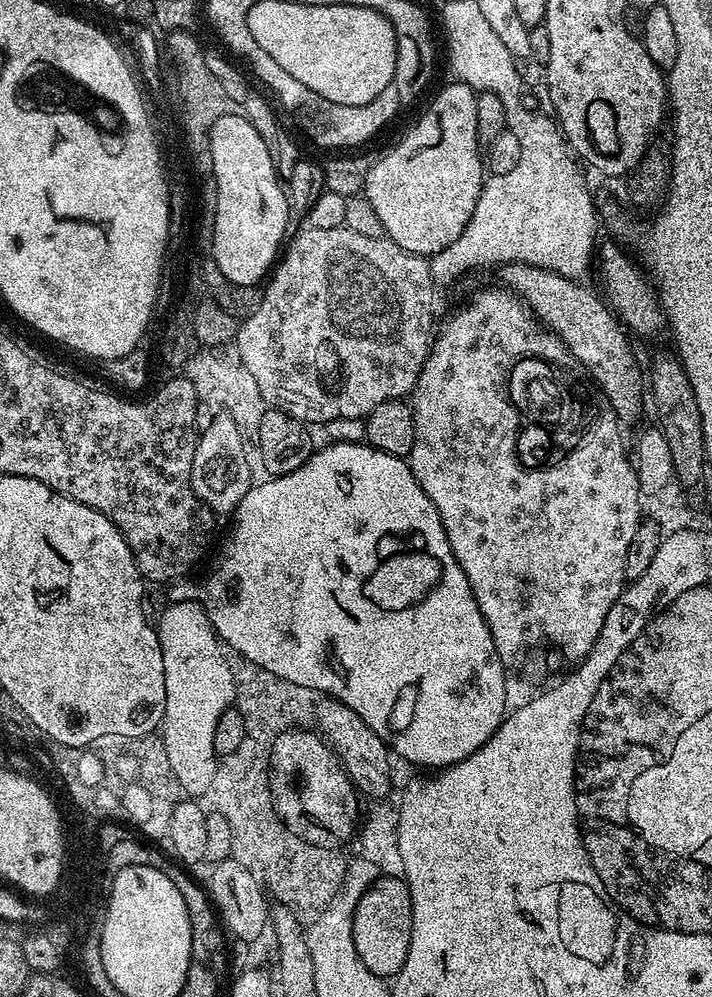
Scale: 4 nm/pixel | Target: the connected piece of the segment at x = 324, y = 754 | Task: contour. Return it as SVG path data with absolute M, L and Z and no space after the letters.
M289 729L277 741L273 753L274 802L280 807L281 816L295 832L299 832L299 836L305 836L318 845L336 844L351 831L355 801L340 765L327 751L331 744L319 731L304 731L308 730Z

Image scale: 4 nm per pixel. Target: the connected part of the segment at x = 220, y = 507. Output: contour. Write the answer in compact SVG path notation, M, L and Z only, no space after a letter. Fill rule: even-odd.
M216 416L208 430L197 437L194 462L191 463L191 489L211 511L231 515L253 484L245 458L244 437L234 416Z

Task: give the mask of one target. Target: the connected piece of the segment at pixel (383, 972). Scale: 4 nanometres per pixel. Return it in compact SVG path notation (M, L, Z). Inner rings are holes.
M382 877L375 880L362 894L354 910L352 923L354 950L362 958L362 966L370 974L381 978L394 978L410 954L410 934L412 933L412 899L408 884L396 877Z

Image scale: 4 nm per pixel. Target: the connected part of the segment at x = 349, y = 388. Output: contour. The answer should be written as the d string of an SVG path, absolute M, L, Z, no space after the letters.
M305 227L296 237L287 241L270 279L263 285L265 296L263 308L245 325L240 337L240 347L244 361L248 364L252 374L259 381L264 396L268 400L276 401L277 409L292 416L305 425L328 424L331 420L356 420L367 417L374 410L374 406L382 406L387 400L399 400L411 393L416 385L418 374L422 366L428 361L430 341L434 336L432 328L432 299L437 289L432 283L430 266L425 257L410 254L402 250L390 239L365 238L362 234L354 234L349 228L335 228L334 230L314 230Z

